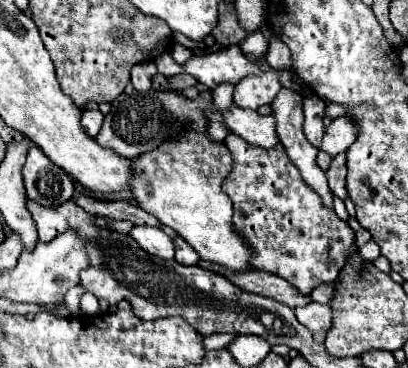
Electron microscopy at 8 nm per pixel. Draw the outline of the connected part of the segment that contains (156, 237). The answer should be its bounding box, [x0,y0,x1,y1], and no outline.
[130,227,174,259]

